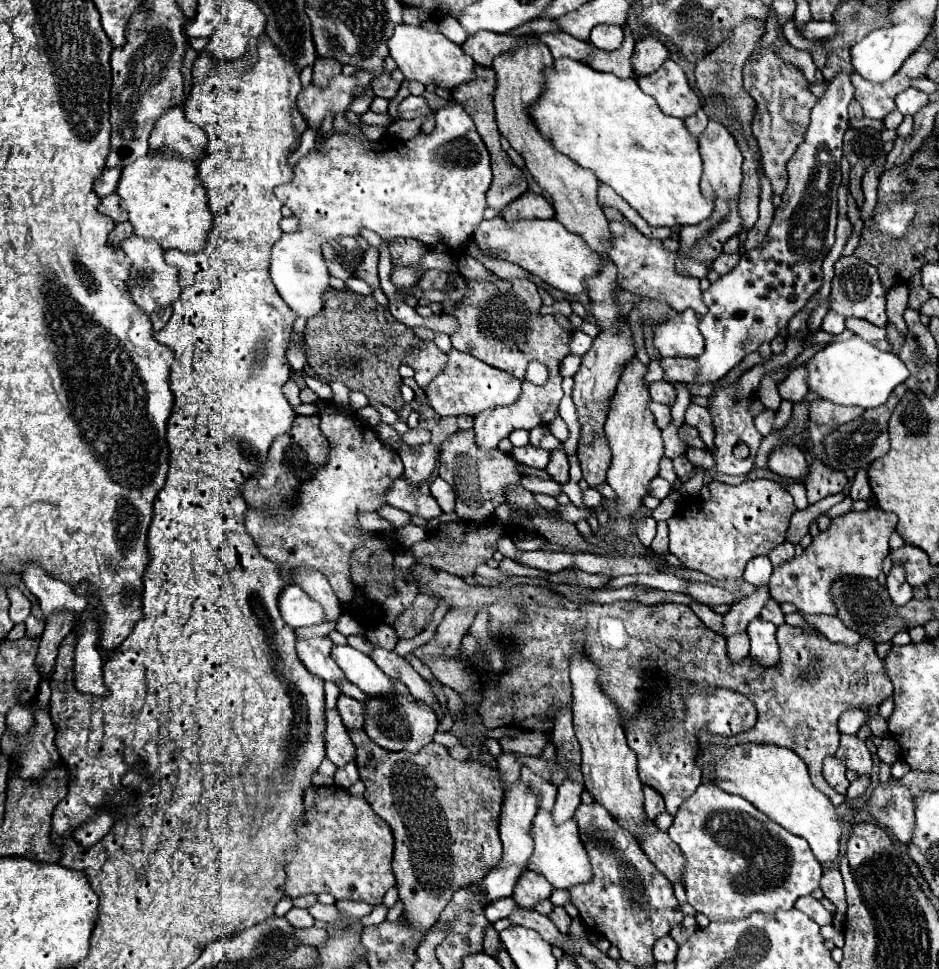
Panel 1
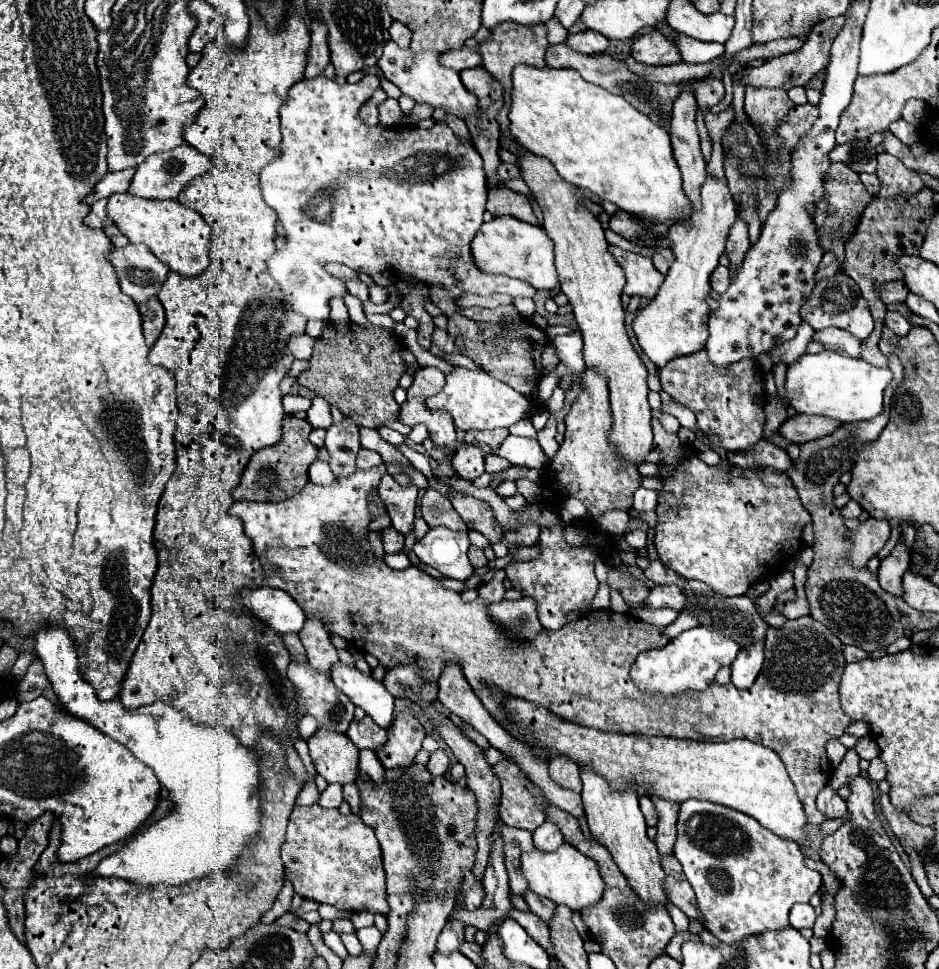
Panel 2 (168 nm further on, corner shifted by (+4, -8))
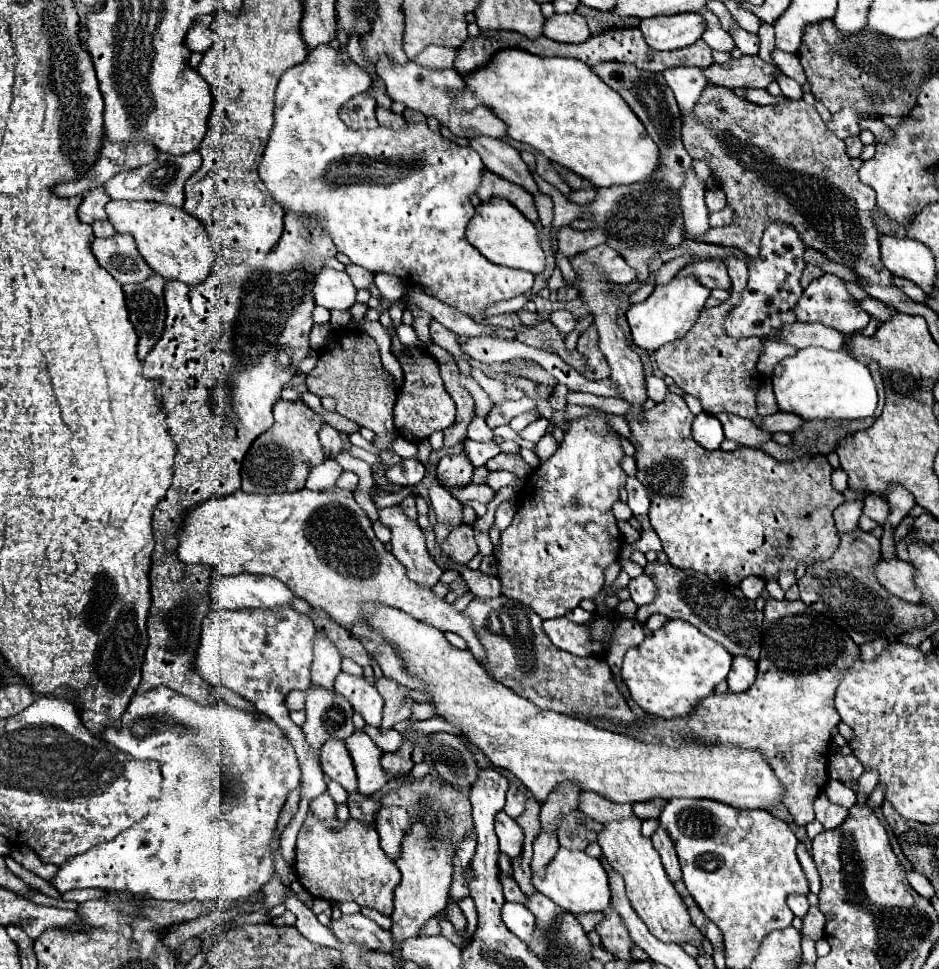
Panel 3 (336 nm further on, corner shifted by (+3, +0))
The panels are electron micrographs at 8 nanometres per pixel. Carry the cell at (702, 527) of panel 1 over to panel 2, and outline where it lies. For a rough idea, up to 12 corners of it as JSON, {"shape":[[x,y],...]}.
{"shape":[[652,420],[654,544],[746,594],[802,550],[788,476],[710,468]]}

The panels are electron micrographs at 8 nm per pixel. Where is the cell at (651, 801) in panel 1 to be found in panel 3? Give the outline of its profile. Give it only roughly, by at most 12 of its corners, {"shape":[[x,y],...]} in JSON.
{"shape":[[665,800],[633,804],[637,818],[659,818]]}

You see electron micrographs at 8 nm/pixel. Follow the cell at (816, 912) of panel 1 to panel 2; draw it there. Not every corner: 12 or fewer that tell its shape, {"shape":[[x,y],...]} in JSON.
{"shape":[[794,904],[790,924],[796,930],[812,928],[816,914],[810,904]]}

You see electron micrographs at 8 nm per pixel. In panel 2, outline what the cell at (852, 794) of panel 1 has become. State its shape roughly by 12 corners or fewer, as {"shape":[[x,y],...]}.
{"shape":[[850,813],[844,818],[828,819],[819,827],[826,836],[835,832],[843,823],[848,821]]}

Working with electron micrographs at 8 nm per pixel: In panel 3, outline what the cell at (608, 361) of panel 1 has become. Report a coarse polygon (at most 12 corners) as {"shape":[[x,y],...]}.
{"shape":[[605,416],[569,422],[501,532],[501,594],[595,598],[627,478]]}

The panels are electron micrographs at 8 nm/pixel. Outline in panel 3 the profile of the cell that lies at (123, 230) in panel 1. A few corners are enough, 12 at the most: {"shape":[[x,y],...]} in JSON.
{"shape":[[109,220],[95,222],[93,234],[97,238],[109,238],[115,228]]}

